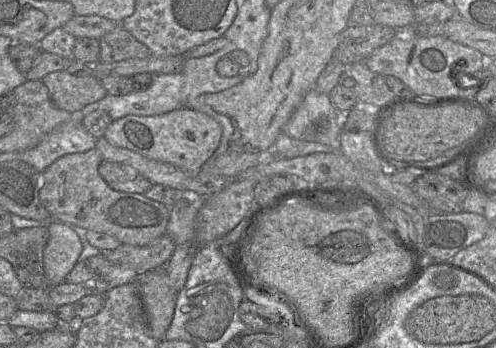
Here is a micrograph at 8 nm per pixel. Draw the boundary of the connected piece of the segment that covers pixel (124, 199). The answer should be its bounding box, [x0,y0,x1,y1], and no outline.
[40,149,170,246]

